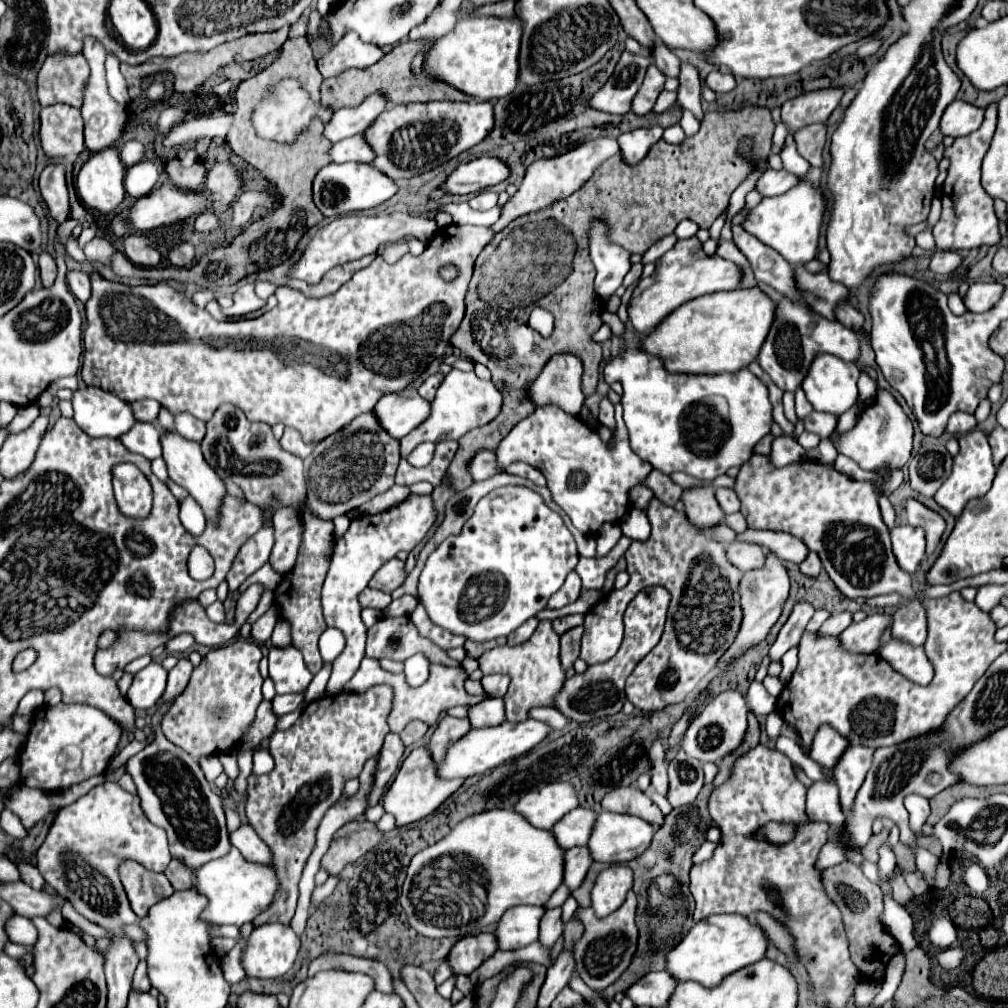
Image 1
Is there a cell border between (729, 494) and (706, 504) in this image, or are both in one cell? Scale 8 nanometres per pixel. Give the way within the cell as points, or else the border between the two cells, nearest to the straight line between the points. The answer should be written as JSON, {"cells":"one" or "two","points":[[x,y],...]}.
{"cells":"two","points":[[716,490],[717,501],[720,503],[721,509],[723,510],[723,513],[725,513],[726,516]]}

